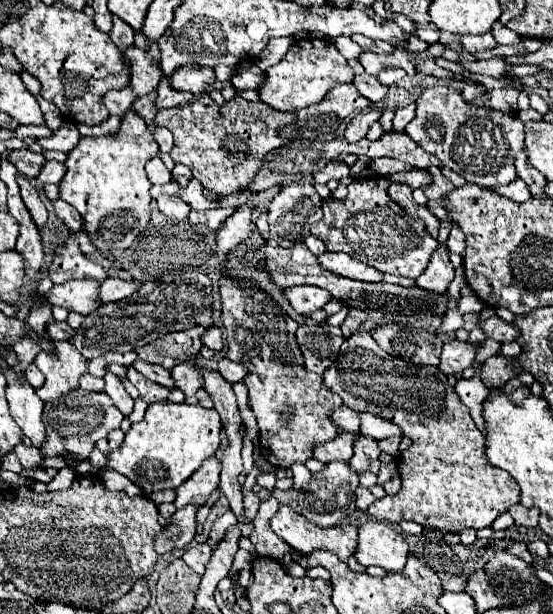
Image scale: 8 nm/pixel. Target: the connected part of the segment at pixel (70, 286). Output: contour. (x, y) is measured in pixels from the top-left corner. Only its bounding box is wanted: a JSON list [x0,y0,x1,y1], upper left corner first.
[45,281,99,315]

